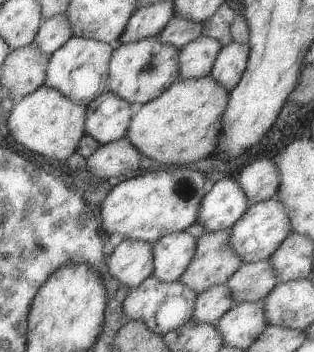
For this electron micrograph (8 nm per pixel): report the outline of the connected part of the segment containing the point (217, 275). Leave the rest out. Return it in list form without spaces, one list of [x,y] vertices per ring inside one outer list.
[[[229,230],[204,232],[197,239],[195,256],[188,264],[179,282],[201,294],[209,287],[226,284],[243,261],[229,244]]]

